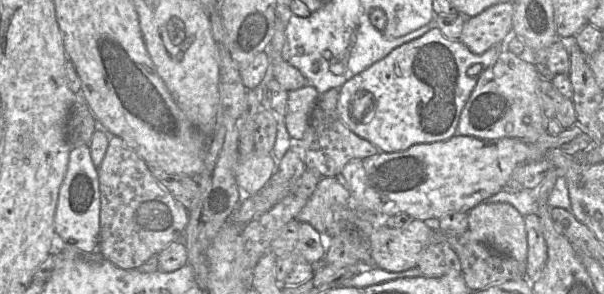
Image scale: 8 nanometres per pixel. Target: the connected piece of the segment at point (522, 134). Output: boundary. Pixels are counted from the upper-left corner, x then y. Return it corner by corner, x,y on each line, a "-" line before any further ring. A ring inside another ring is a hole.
508,49
502,51
480,75
462,109
457,134
480,139
518,138
533,143
546,131
547,119
536,93
541,76
532,63

